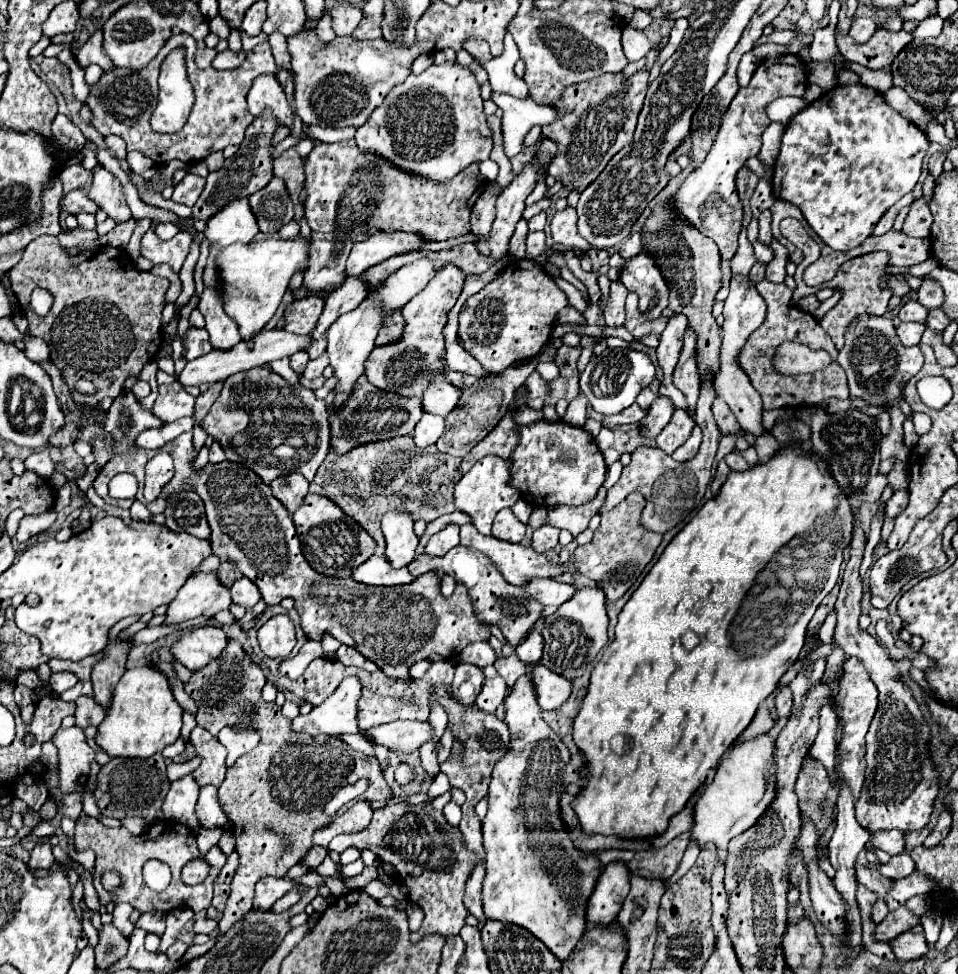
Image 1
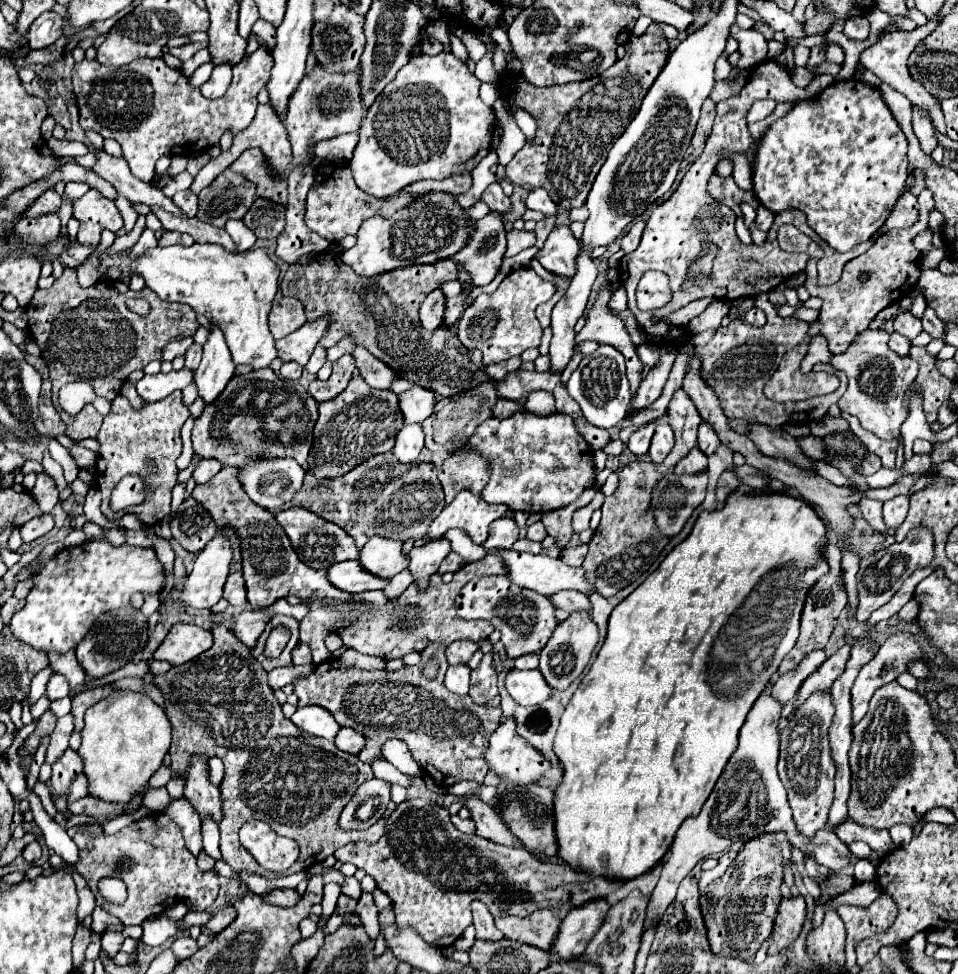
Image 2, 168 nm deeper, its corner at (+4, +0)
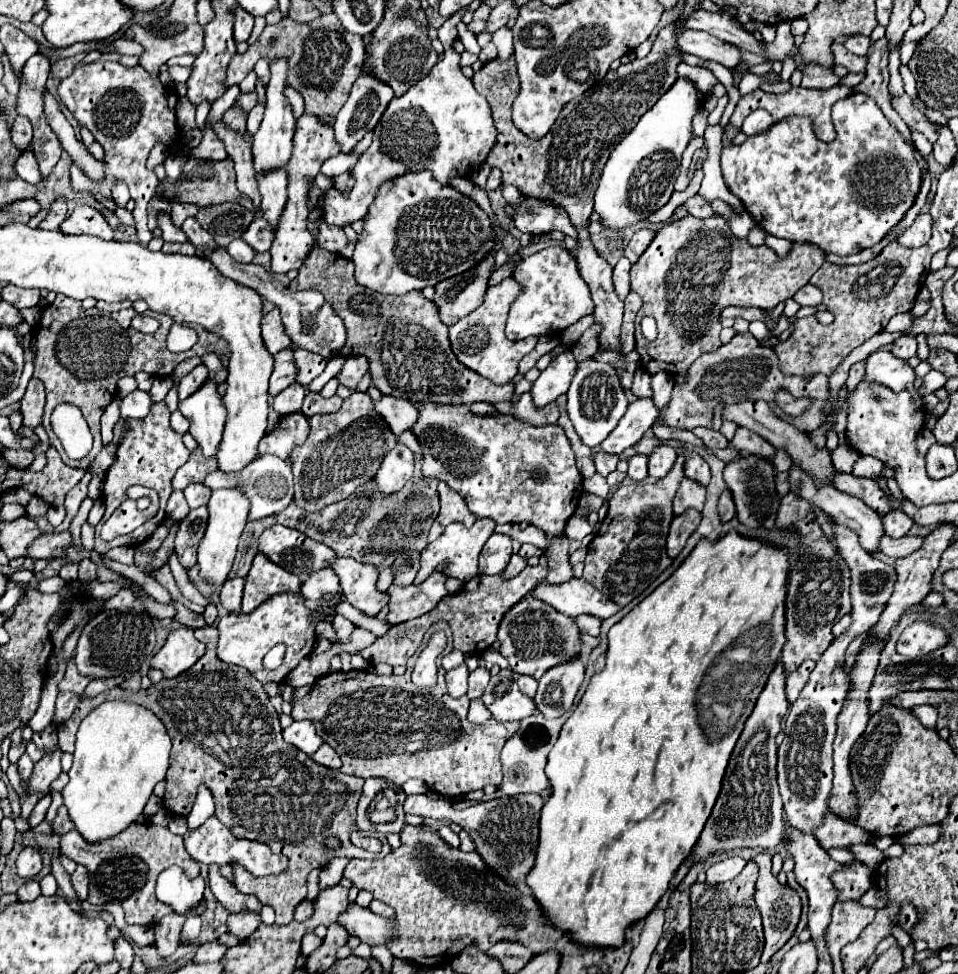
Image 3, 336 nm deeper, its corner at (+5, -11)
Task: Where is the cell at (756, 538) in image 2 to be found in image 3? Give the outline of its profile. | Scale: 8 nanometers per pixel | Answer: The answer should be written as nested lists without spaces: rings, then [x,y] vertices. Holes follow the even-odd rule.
[[[730,531],[724,537],[716,539],[714,543],[710,543],[710,539],[700,539],[700,543],[694,547],[694,551],[670,575],[670,579],[666,579],[662,585],[658,585],[648,597],[644,597],[628,615],[624,615],[608,631],[606,667],[590,679],[586,693],[578,701],[574,713],[562,725],[560,737],[548,755],[546,775],[552,785],[552,795],[546,801],[546,805],[542,807],[540,845],[538,845],[538,853],[536,853],[536,863],[534,863],[534,869],[526,877],[526,883],[532,889],[532,895],[542,905],[550,923],[554,923],[556,927],[562,927],[562,931],[570,931],[572,937],[578,939],[578,943],[596,945],[596,947],[620,947],[624,943],[626,927],[638,919],[644,919],[656,907],[658,899],[668,891],[674,873],[678,871],[678,867],[688,857],[694,843],[698,841],[702,827],[704,827],[706,819],[710,817],[710,811],[720,793],[722,777],[724,777],[726,765],[728,765],[736,741],[738,741],[738,735],[754,708],[754,703],[758,699],[758,691],[762,691],[762,687],[766,685],[766,679],[770,677],[770,671],[774,671],[774,667],[778,665],[782,647],[786,643],[786,587],[790,583],[788,555],[790,555],[788,547],[776,547],[776,545],[760,541],[760,539],[744,537],[738,531]],[[726,647],[728,649],[740,647],[740,651],[758,651],[758,665],[751,663],[751,658],[744,658],[742,661],[736,655],[726,655],[724,653]],[[708,669],[712,669],[710,671],[710,679],[712,679],[710,697],[716,697],[714,701],[720,705],[734,707],[736,715],[741,715],[739,719],[736,719],[732,733],[718,737],[718,739],[710,739],[708,735],[704,735],[704,731],[698,723],[696,691]]]

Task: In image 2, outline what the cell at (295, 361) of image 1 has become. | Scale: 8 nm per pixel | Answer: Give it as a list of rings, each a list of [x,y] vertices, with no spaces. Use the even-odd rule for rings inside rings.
[[[283,364],[279,370],[279,376],[285,380],[299,380],[303,368],[299,364]]]

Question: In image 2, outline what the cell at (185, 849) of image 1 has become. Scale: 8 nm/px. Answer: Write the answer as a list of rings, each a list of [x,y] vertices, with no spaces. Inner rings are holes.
[[[149,814],[111,836],[91,836],[85,828],[81,828],[77,830],[73,842],[79,846],[79,854],[83,856],[81,864],[77,864],[77,872],[87,880],[91,892],[97,898],[97,904],[119,920],[123,920],[125,926],[137,926],[149,916],[165,912],[169,906],[173,906],[173,902],[179,900],[191,900],[195,912],[203,912],[217,898],[217,876],[213,872],[203,874],[197,868],[195,856],[191,856],[191,852],[187,852],[185,848],[181,828],[165,814]],[[105,876],[113,876],[125,882],[127,900],[123,905],[108,905],[103,902],[101,894],[97,892],[97,882]]]

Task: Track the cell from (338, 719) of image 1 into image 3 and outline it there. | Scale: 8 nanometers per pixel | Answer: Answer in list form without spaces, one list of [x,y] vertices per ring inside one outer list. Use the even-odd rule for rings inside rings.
[[[306,719],[294,721],[288,729],[284,729],[284,739],[308,755],[322,747],[322,737],[314,731],[314,725]]]

